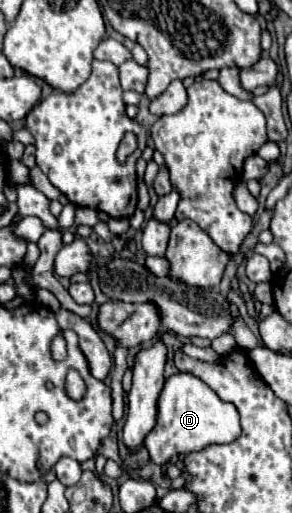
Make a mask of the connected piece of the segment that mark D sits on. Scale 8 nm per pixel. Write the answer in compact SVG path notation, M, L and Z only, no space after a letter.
M177 373L169 377L169 381L161 391L157 425L147 435L145 447L149 449L151 461L163 465L167 459L175 455L189 455L215 443L221 445L231 443L239 435L241 435L241 425L237 407L233 407L233 403L221 401L219 395L199 377L191 373Z

